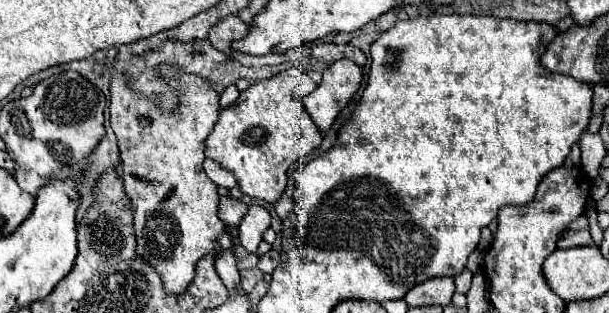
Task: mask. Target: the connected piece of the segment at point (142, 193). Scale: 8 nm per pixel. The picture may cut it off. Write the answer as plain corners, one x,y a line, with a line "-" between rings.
114,75
110,125
118,137
124,191
134,215
136,255
160,275
168,295
182,295
196,277
198,261
212,255
218,249
218,239
226,233
216,215
220,199
216,185
202,171
204,139
218,121
220,95
194,75
172,75
172,85
180,95
180,105
174,113
164,115
152,103
134,99

